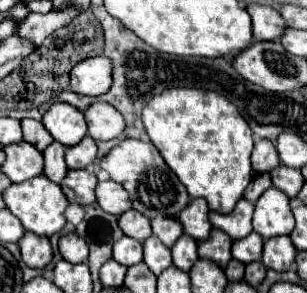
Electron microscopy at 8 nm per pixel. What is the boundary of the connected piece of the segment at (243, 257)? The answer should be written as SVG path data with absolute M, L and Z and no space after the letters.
M251 233L243 239L233 241L233 257L239 259L241 263L251 263L251 261L261 261L263 253L263 239L257 233Z

